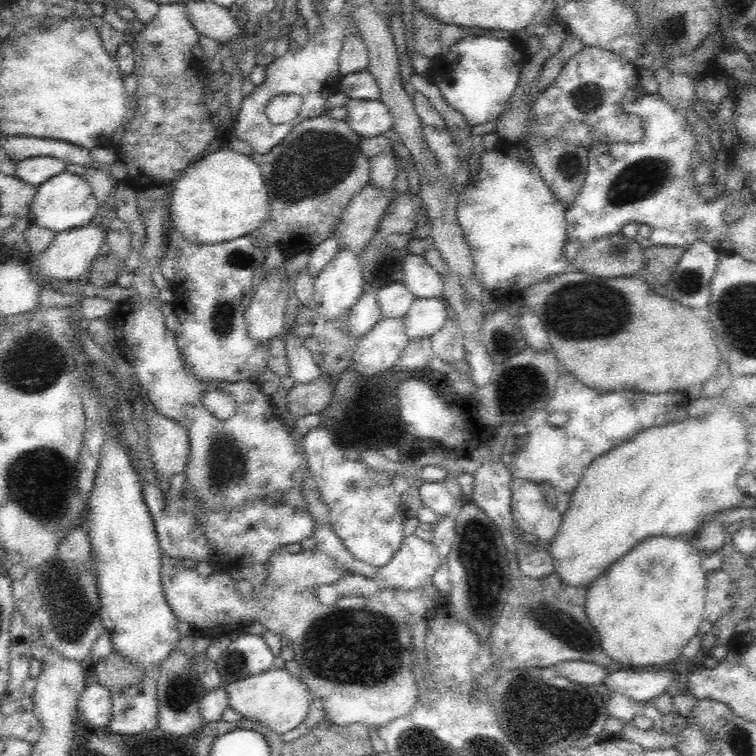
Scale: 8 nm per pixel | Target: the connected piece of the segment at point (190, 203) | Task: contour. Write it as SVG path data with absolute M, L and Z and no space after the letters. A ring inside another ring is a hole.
M230 148L208 154L186 167L176 178L168 220L188 242L219 244L250 235L269 214L269 195L260 168Z

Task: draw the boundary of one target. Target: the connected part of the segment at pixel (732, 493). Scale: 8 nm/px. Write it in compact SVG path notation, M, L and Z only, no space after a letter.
M716 406L718 410L710 416L706 414L706 418L648 428L593 460L570 493L558 532L549 542L548 551L558 578L568 586L589 586L644 540L653 536L695 536L694 532L706 523L706 516L741 507L745 494L738 488L737 478L748 460L748 441L740 414L746 407Z

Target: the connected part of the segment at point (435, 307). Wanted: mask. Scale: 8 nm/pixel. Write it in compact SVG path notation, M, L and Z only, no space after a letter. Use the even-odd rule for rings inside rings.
M436 298L416 299L403 316L404 330L410 341L431 337L445 323L447 302Z

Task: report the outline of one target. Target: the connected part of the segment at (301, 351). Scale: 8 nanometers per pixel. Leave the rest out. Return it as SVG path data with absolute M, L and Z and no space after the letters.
M287 327L285 332L286 337L283 340L285 341L286 351L288 351L287 358L291 371L288 383L305 383L322 376L313 355L304 346L300 337L291 330L291 327Z

